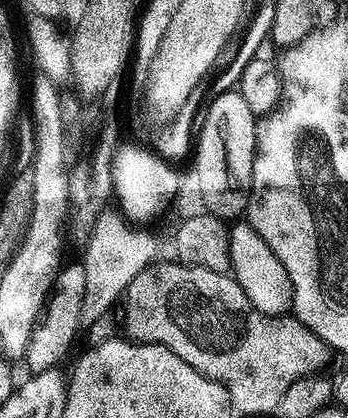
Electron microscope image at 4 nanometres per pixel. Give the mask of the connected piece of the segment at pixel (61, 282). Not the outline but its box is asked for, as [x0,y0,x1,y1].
[24,261,84,372]

